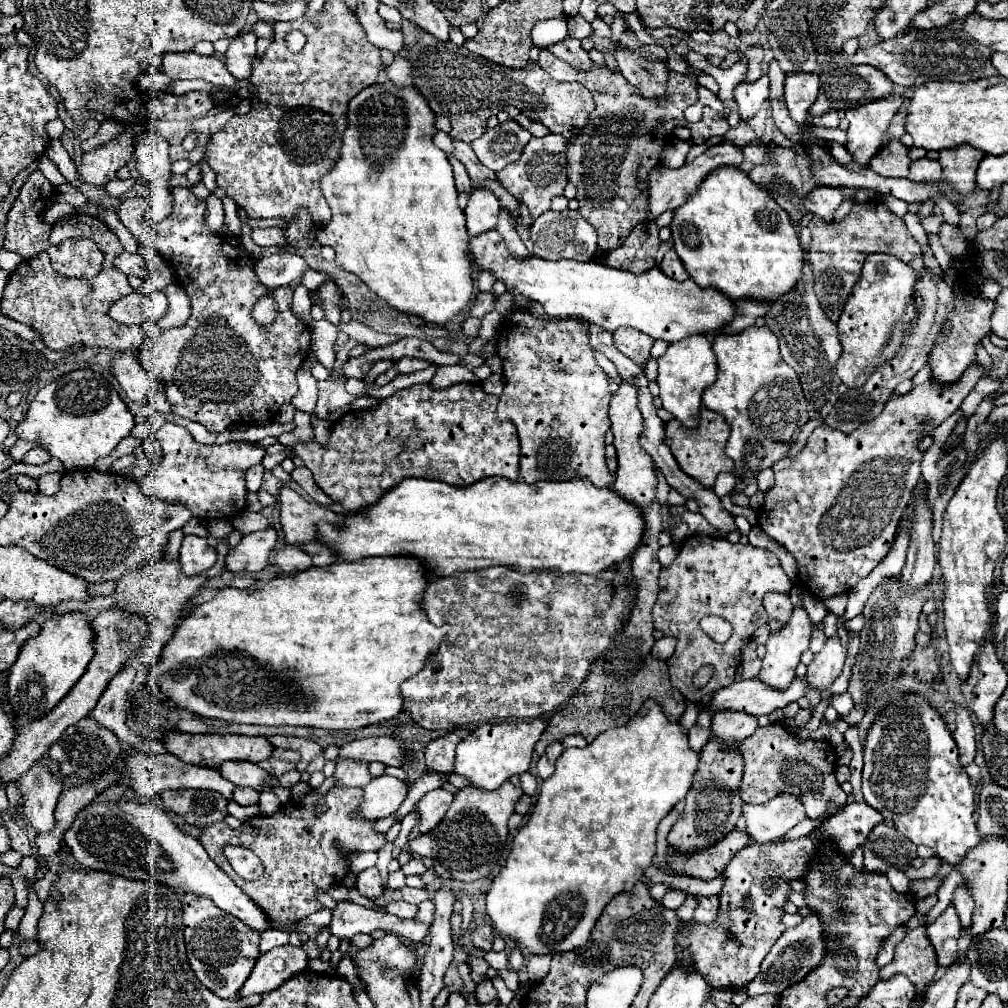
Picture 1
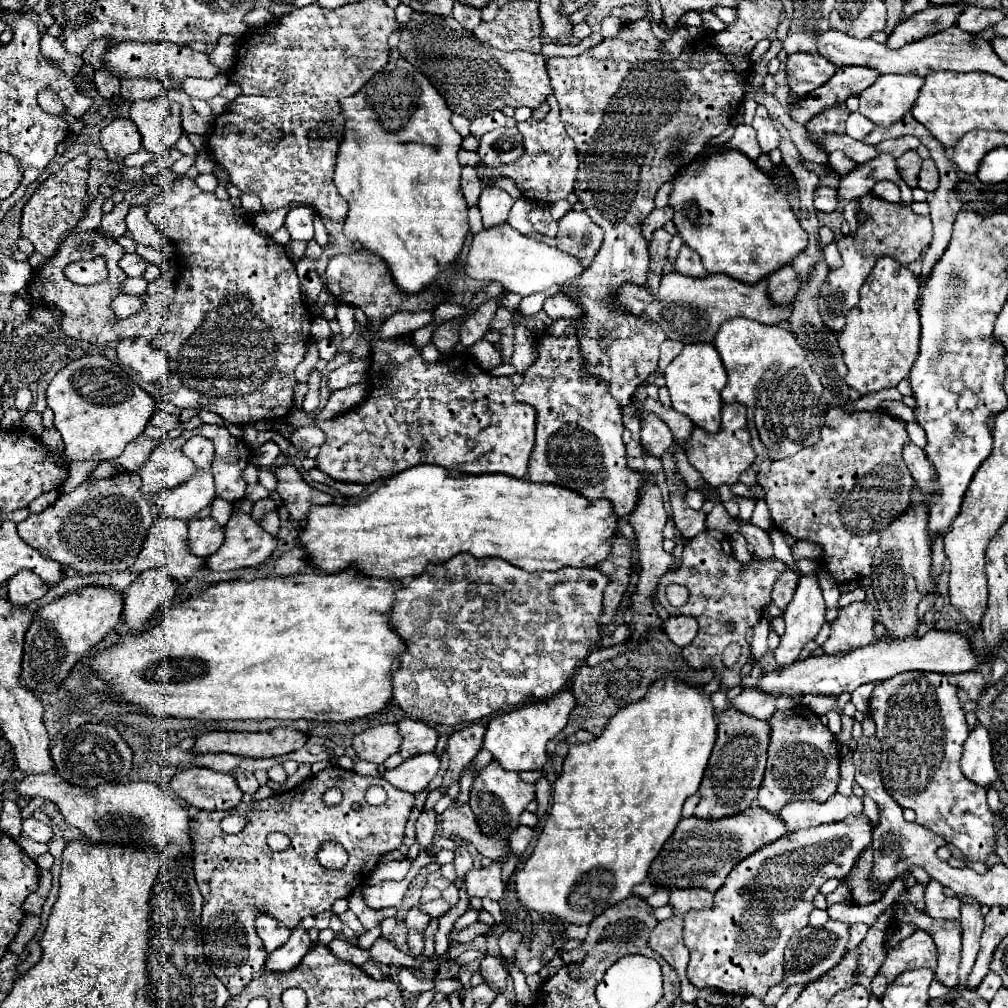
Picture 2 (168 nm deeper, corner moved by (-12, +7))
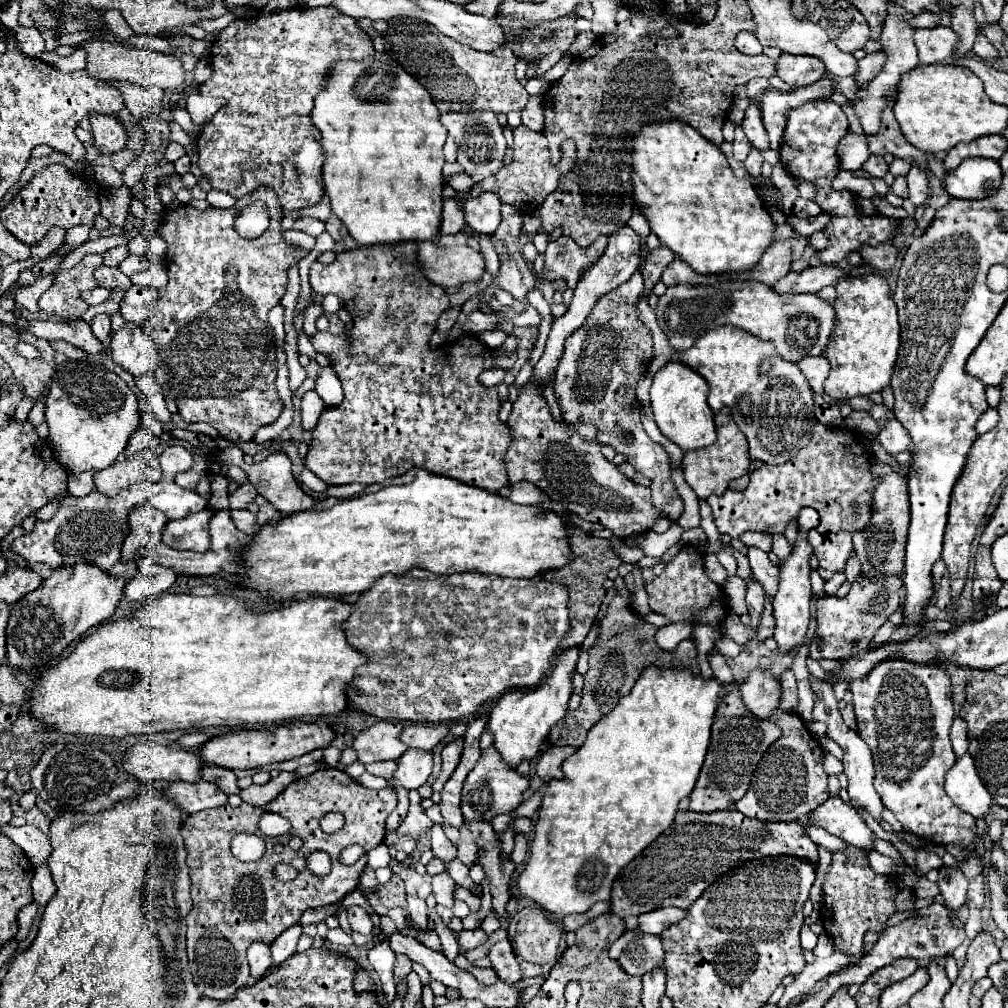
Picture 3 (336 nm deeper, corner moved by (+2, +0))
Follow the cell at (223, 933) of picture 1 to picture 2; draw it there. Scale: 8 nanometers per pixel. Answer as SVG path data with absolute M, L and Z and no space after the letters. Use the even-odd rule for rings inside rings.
M328 765L324 771L304 779L292 791L274 795L266 801L272 801L272 805L268 807L266 803L258 801L252 801L248 805L240 803L228 811L200 811L198 817L190 821L194 873L198 889L204 897L204 951L208 965L216 977L228 989L236 991L246 987L254 975L264 969L266 963L266 951L254 925L256 915L268 913L280 919L288 929L294 929L306 915L330 911L336 899L350 897L356 887L368 881L380 857L400 847L404 839L404 825L414 805L414 795L388 785L384 777L362 777L338 765ZM370 785L380 785L388 793L388 799L378 807L372 807L364 801L364 793ZM332 787L338 787L342 791L342 801L334 807L328 807L324 805L322 795ZM354 803L360 805L358 811L352 809ZM242 807L258 809L242 811ZM228 813L238 813L250 819L242 833L226 835L220 829L220 819L224 819ZM272 831L280 831L290 837L292 843L286 851L278 853L264 847L264 839ZM318 839L332 839L344 845L350 855L348 865L340 871L322 867L316 859L316 853L320 849ZM328 895L330 903L322 903L328 899ZM264 897L270 903L264 903Z

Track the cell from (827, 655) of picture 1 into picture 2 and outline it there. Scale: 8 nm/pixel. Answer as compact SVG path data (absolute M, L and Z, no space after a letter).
M868 601L850 603L838 609L838 619L832 623L830 637L822 645L828 655L846 653L854 647L872 643L874 637L874 607Z

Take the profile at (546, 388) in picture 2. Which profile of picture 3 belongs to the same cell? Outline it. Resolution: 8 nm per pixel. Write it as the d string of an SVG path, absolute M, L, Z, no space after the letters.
M530 378L528 384L520 388L508 424L514 430L514 442L506 452L510 484L532 482L542 488L550 500L560 502L564 510L610 528L618 538L632 536L634 532L648 532L652 520L660 516L650 500L650 488L632 482L616 464L602 456L600 444L596 442L597 428L554 420L542 396L542 384L536 378Z

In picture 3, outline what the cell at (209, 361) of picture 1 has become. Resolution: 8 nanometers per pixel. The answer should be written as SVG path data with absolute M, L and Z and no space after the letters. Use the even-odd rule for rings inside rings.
M260 188L258 192L240 198L230 210L212 206L208 210L198 210L194 206L180 204L164 208L156 222L156 232L166 240L168 246L168 284L158 290L160 298L156 310L144 322L154 340L154 346L158 348L158 368L154 370L156 382L162 388L164 398L172 400L178 406L178 414L184 422L210 422L222 438L234 442L252 440L260 426L272 424L282 412L282 400L274 384L274 330L272 326L268 326L266 314L282 300L286 292L286 268L290 266L290 260L300 260L304 252L286 248L286 242L282 240L280 220L282 210L278 206L278 200L272 198L270 188ZM254 200L262 200L268 206L268 212L272 214L270 228L262 236L246 240L234 230L234 220Z

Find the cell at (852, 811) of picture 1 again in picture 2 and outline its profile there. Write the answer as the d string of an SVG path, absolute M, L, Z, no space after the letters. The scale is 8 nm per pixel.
M866 815L848 817L840 823L810 827L788 833L760 851L752 853L736 865L726 877L726 883L716 891L716 905L706 911L688 911L684 915L684 943L690 949L688 979L698 989L716 989L724 995L764 999L768 989L784 979L784 949L790 937L808 925L808 915L814 909L812 901L820 887L830 879L844 879L854 867L856 857L872 843L872 827Z

